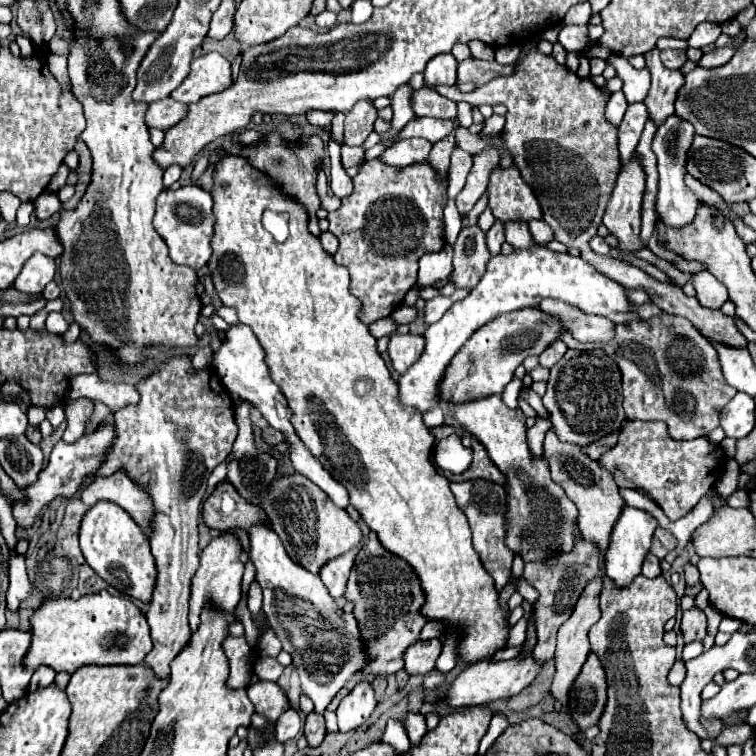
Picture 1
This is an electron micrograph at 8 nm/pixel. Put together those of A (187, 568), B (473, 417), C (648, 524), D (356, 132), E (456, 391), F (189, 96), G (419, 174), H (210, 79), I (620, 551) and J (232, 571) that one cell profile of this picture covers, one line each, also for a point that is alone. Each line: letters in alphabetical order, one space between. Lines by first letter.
A
B
C I
D
E
F H
G
J

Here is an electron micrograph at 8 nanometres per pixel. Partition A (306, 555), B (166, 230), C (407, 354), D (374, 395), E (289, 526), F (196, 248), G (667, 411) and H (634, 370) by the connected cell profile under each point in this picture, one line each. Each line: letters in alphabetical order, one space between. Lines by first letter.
A E
B F
C
D
G H

